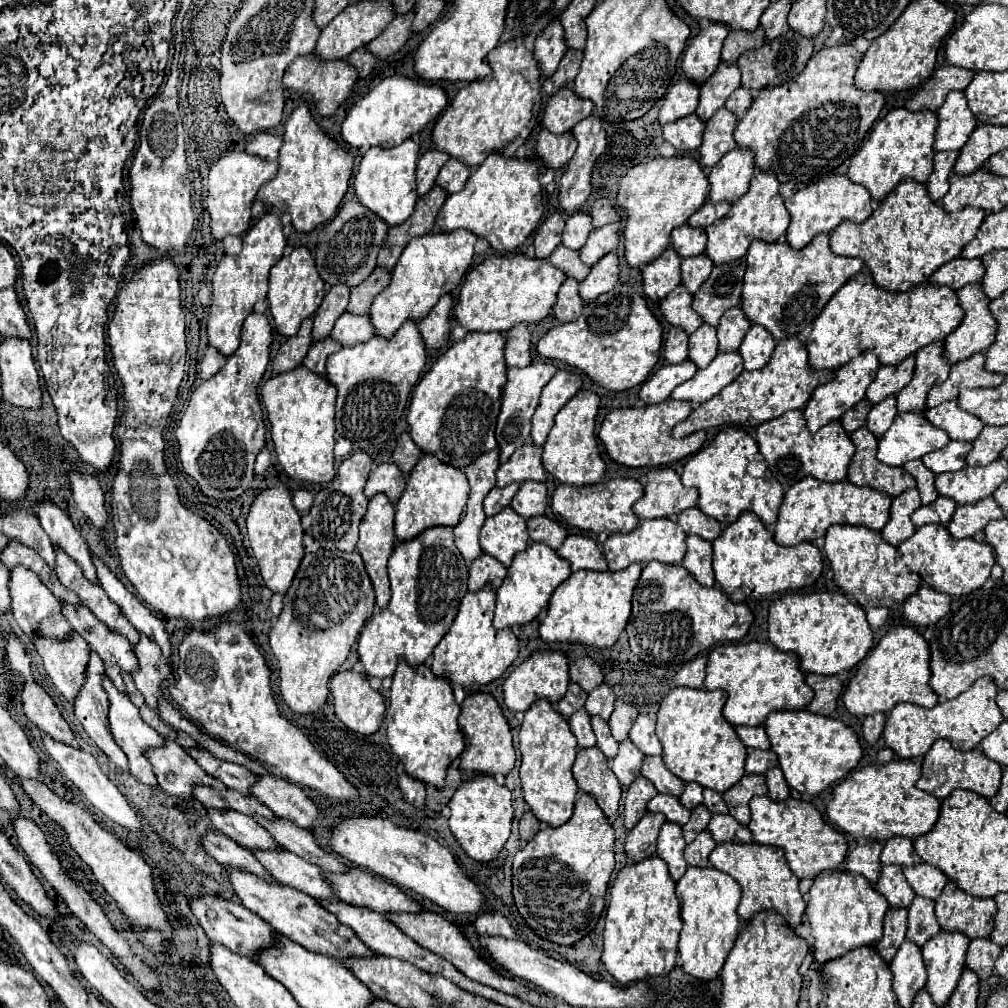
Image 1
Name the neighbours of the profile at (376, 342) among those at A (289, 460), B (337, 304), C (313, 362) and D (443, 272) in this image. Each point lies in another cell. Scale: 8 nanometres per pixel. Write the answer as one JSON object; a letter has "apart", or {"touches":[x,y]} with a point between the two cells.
{"A":{"touches":[335,402]},"B":"apart","C":{"touches":[328,356]},"D":{"touches":[398,328]}}

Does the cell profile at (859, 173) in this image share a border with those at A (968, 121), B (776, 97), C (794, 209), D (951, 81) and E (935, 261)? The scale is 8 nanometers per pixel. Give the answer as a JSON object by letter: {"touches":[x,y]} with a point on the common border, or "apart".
{"A":{"touches":[935,131]},"B":{"touches":[865,139]},"C":{"touches":[861,184]},"D":{"touches":[919,109]},"E":{"touches":[899,183]}}

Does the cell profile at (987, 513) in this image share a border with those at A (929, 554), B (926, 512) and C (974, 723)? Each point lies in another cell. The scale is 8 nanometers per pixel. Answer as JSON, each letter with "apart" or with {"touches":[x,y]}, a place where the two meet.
{"A":{"touches":[956,537]},"B":{"touches":[952,515]},"C":"apart"}

